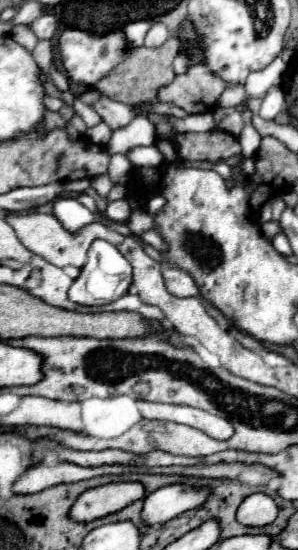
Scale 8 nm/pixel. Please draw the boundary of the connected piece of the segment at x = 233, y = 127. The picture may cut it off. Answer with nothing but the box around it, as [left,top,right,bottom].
[218,111,242,135]

